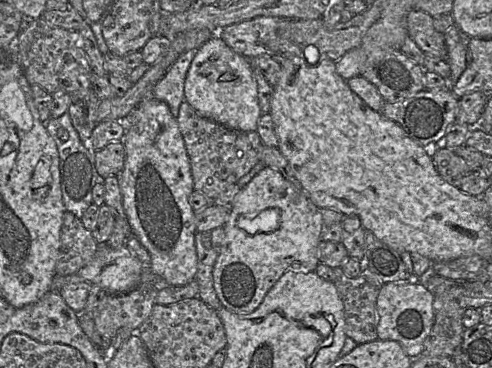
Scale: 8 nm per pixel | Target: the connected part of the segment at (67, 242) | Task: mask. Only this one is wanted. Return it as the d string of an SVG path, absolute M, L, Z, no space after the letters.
M65 211L61 229L61 250L56 264L57 276L77 274L95 256L98 243L80 219Z

